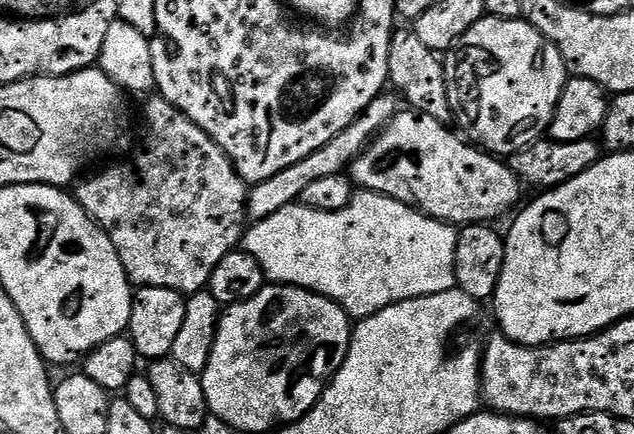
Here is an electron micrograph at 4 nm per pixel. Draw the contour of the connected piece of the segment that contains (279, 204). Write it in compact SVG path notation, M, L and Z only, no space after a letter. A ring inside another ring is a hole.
M380 95L377 99L373 99L373 103L369 103L367 111L361 114L356 121L349 123L349 127L345 127L345 131L341 131L333 139L329 139L329 143L325 143L325 147L317 147L317 151L313 151L313 155L305 155L305 159L301 159L301 163L292 163L290 167L285 167L285 171L277 171L277 175L250 186L247 194L248 218L252 222L257 222L281 211L287 205L296 204L301 191L305 191L307 184L321 179L322 176L337 175L350 167L355 162L356 155L362 153L367 144L395 118L396 113L400 112L400 102L394 96L391 96L392 98L387 96Z

